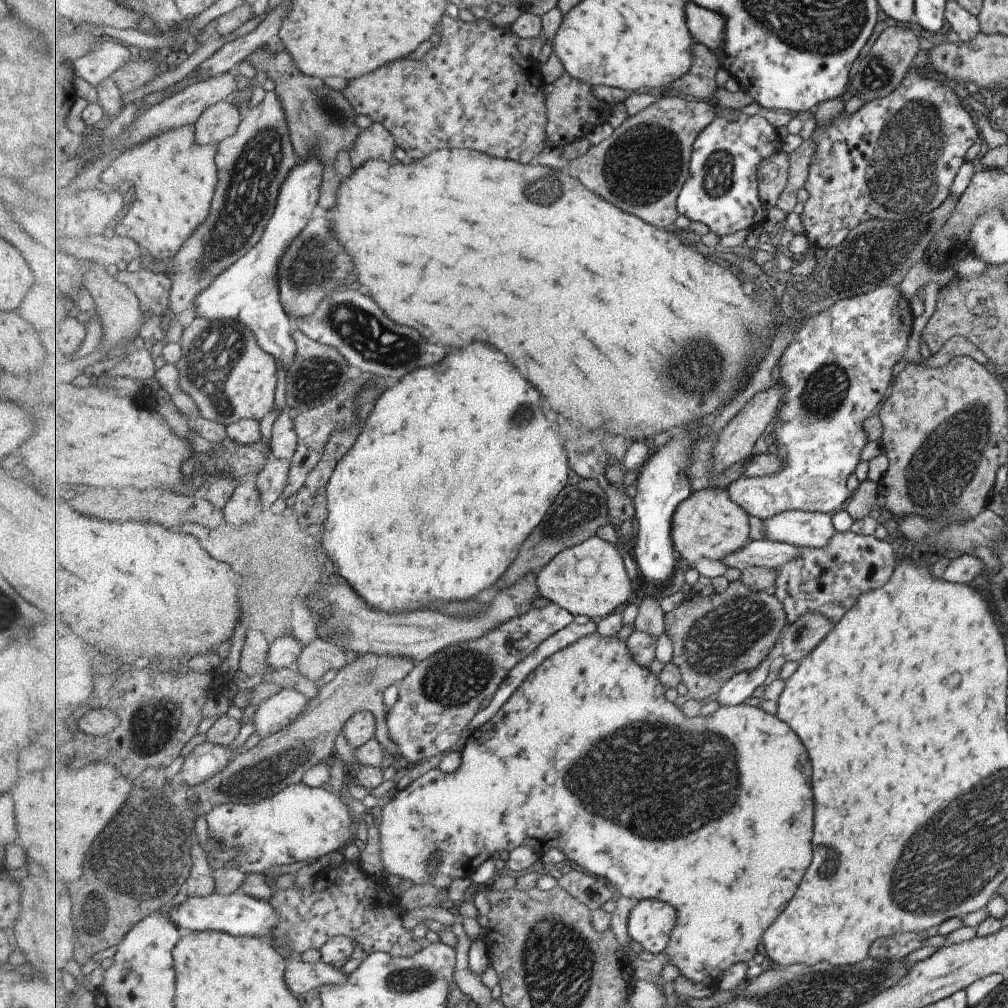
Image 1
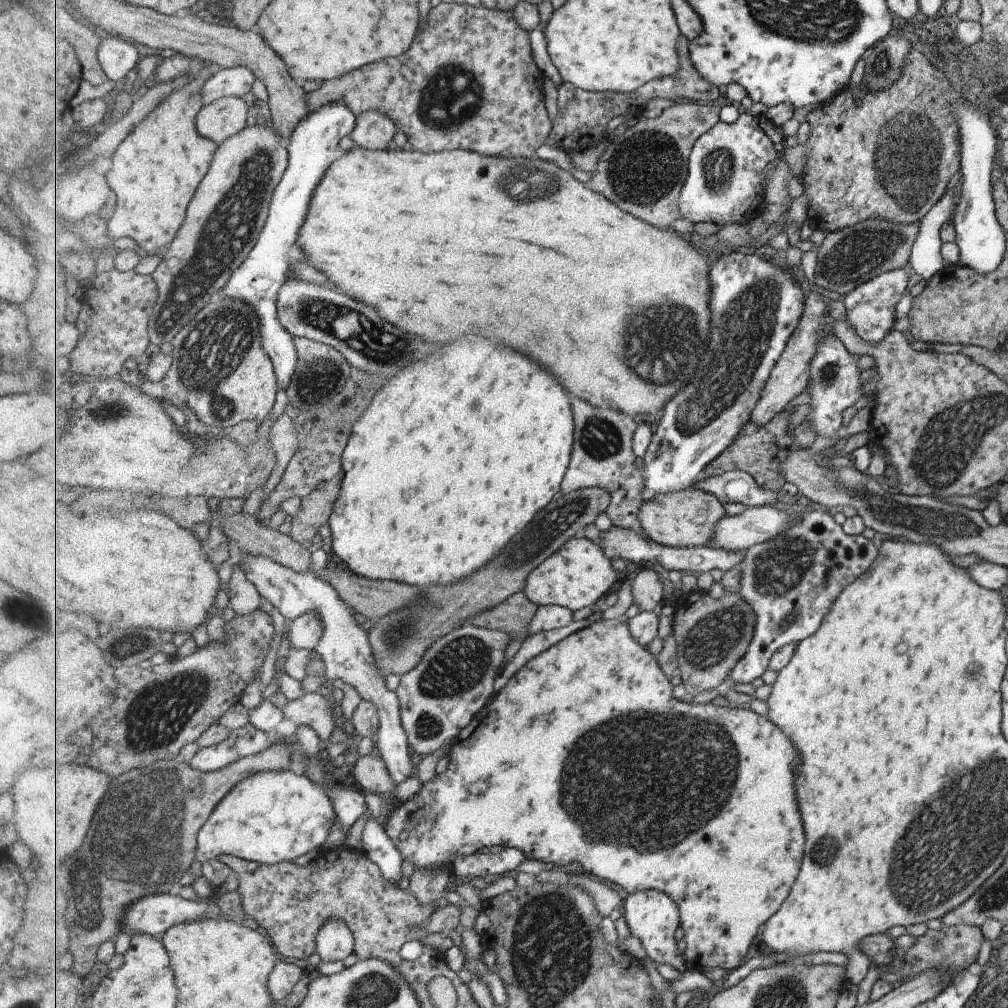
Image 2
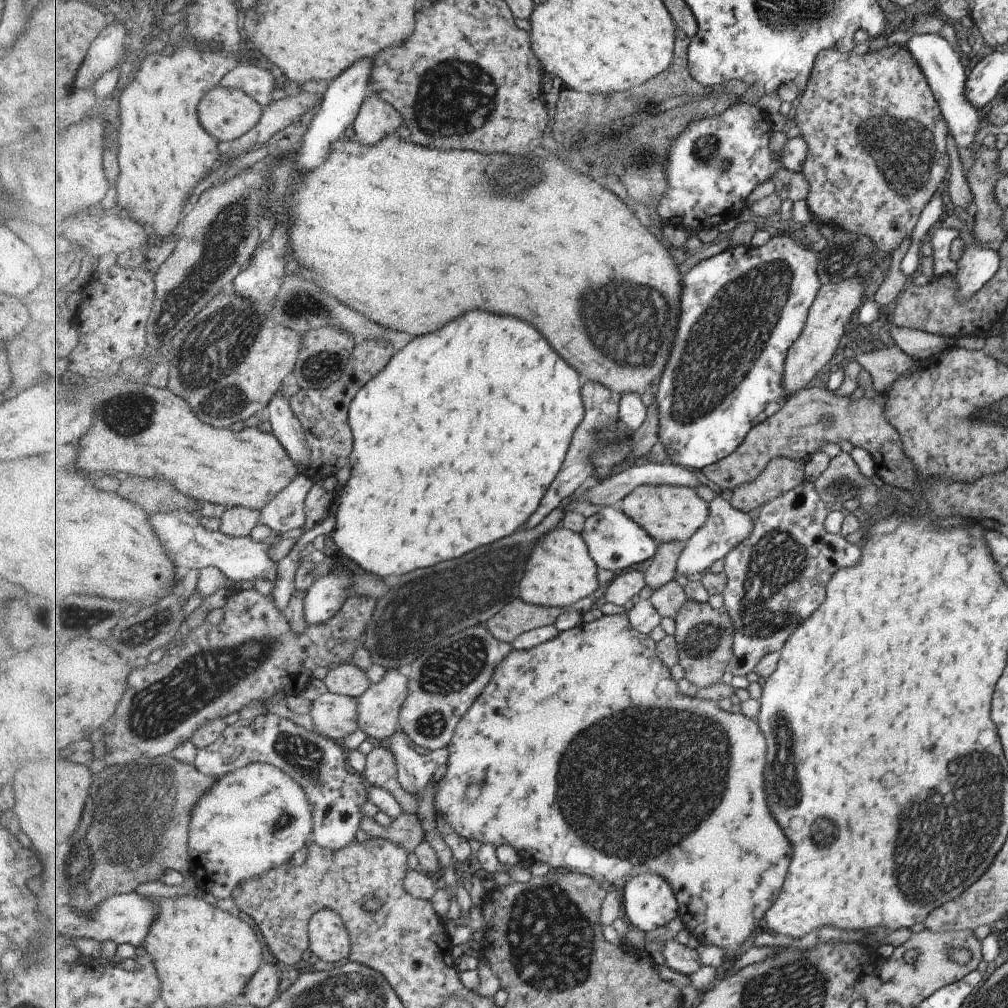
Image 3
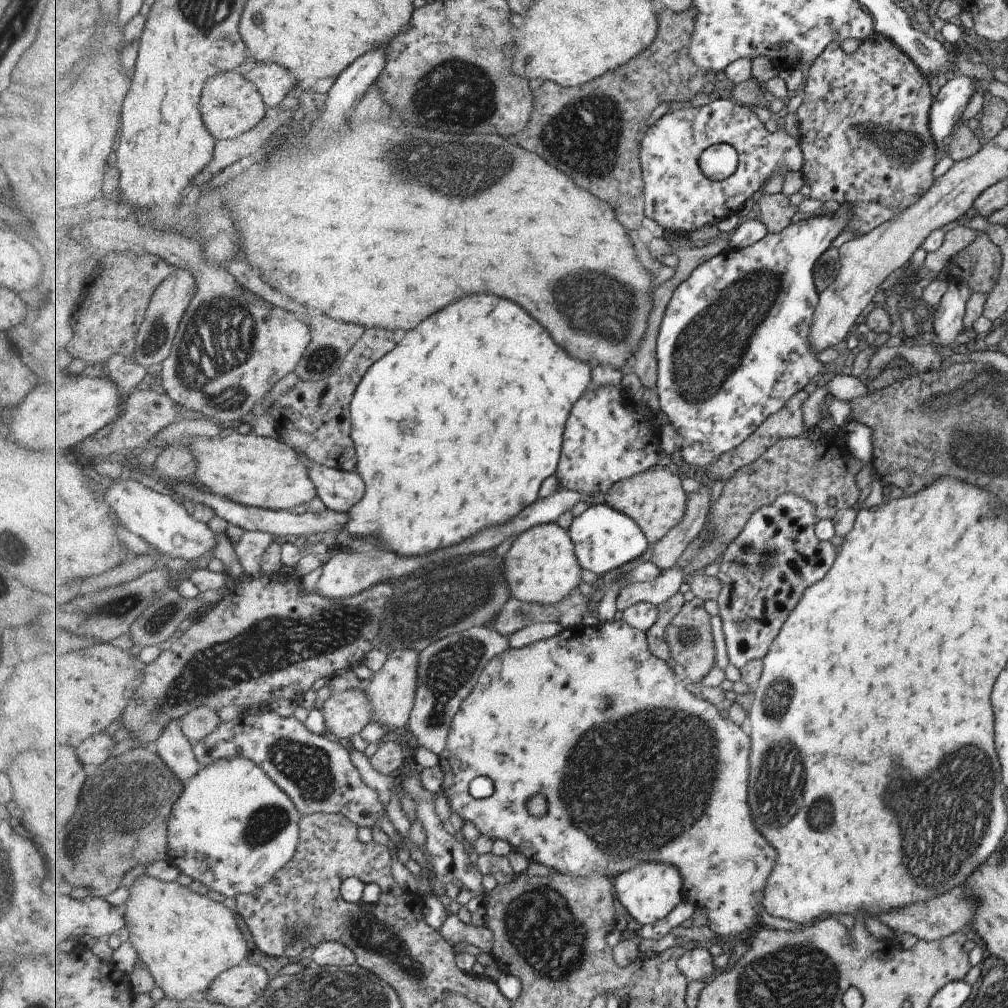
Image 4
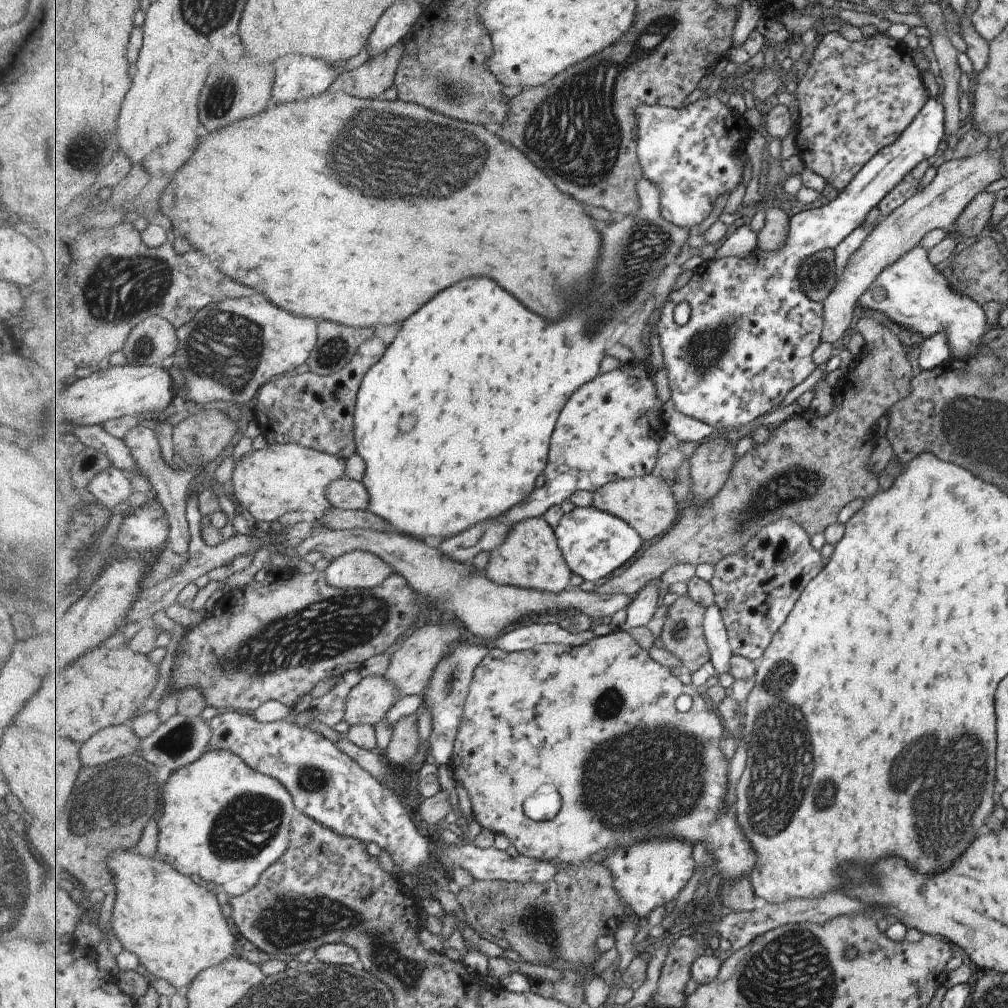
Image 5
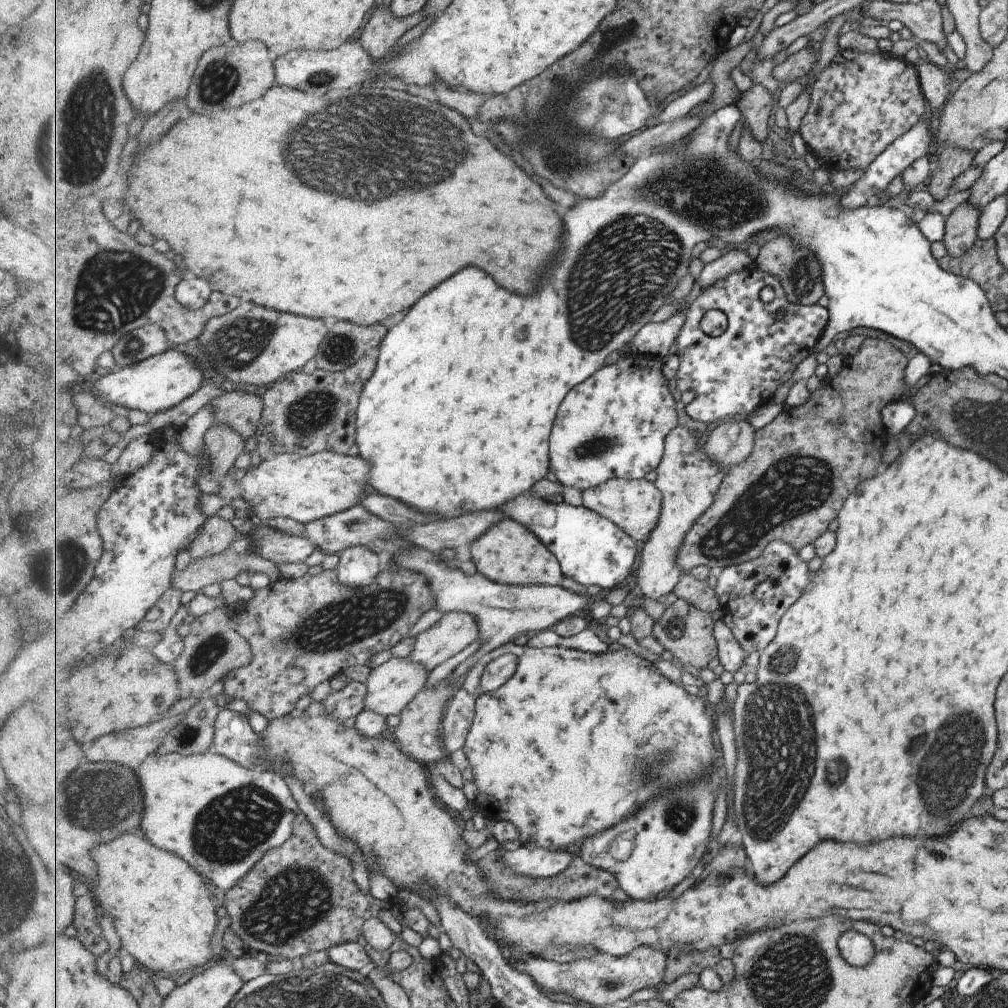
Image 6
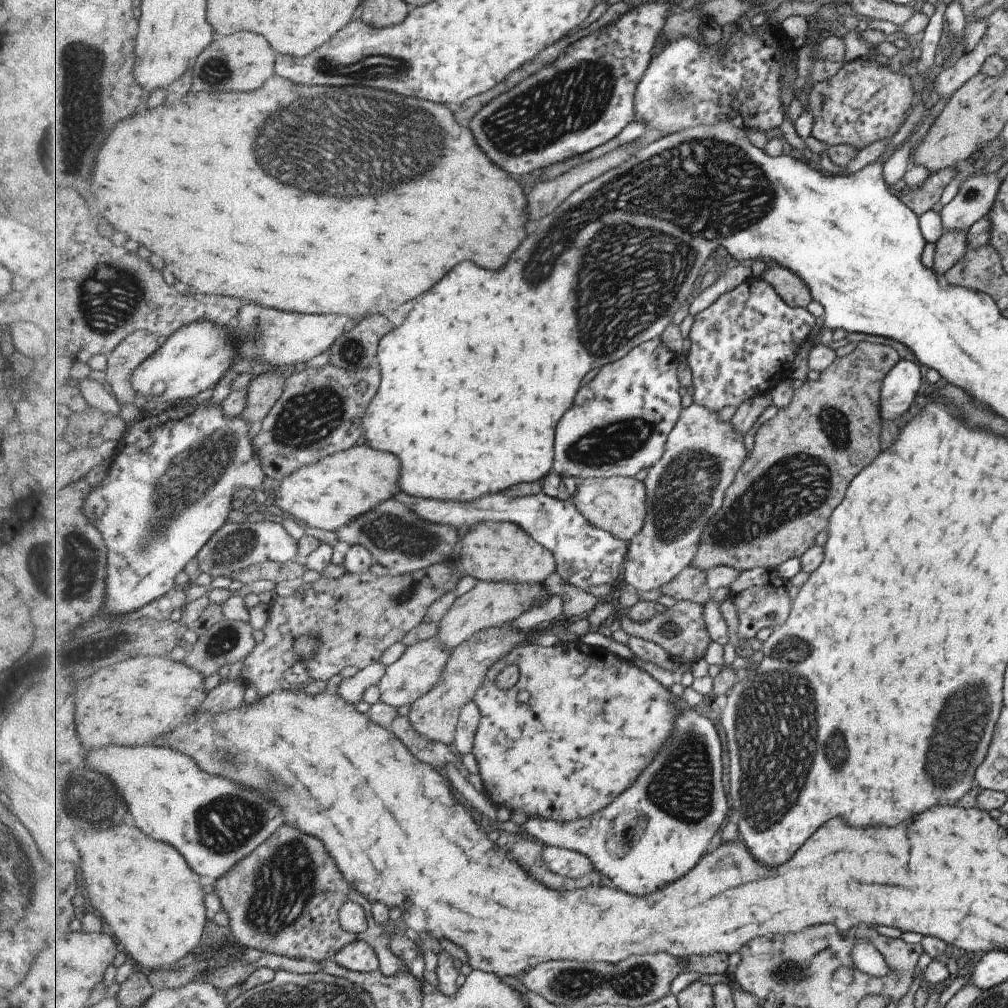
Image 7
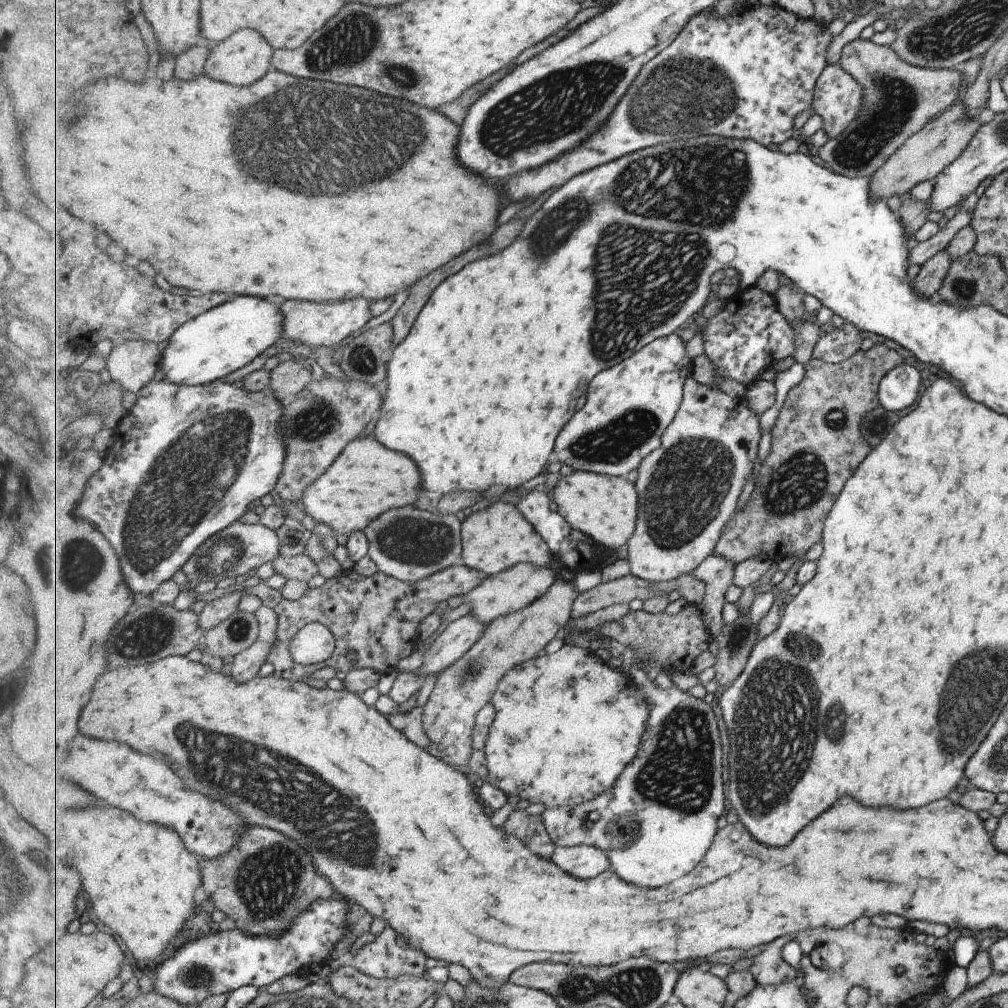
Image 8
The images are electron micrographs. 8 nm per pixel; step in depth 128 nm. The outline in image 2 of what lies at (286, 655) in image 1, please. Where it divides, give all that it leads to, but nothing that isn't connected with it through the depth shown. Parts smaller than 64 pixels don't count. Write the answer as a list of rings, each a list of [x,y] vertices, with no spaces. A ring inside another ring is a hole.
[[[309,612],[305,616],[292,620],[287,633],[288,646],[299,649],[312,651],[320,644],[323,637],[323,620]]]

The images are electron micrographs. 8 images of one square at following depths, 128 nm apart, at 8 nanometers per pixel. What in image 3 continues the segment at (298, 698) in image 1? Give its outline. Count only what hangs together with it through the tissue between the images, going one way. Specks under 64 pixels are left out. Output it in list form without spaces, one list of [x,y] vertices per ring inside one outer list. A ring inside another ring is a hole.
[[[326,693],[311,705],[310,716],[326,738],[340,741],[359,730],[357,697]]]

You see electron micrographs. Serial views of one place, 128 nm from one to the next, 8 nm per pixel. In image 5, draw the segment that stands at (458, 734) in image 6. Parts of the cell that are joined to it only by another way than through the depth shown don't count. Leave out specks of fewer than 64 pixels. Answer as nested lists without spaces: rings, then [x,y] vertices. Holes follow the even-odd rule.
[[[459,640],[454,645],[452,652],[437,665],[430,686],[423,694],[421,707],[428,706],[431,708],[432,725],[429,746],[437,764],[449,765],[452,761],[458,733],[464,722],[465,707],[476,668],[491,650],[493,649],[488,649],[483,644],[469,646],[469,644],[463,644],[463,641]]]

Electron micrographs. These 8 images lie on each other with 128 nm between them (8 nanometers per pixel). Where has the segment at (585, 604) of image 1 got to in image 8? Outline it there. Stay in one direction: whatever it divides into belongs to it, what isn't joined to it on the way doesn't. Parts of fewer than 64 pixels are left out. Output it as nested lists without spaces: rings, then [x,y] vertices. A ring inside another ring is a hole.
[[[499,500],[485,509],[475,511],[462,522],[464,546],[461,564],[489,575],[496,575],[521,563],[549,565],[550,546],[545,536],[534,526],[515,504]]]

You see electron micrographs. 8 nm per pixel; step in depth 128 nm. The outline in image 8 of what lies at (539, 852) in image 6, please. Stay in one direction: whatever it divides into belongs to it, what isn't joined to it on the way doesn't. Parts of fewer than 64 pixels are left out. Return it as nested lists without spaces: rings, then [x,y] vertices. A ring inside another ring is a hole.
[[[591,845],[558,847],[551,859],[553,862],[557,862],[563,870],[569,870],[569,874],[573,874],[577,878],[599,876],[612,866],[612,860],[606,850]]]

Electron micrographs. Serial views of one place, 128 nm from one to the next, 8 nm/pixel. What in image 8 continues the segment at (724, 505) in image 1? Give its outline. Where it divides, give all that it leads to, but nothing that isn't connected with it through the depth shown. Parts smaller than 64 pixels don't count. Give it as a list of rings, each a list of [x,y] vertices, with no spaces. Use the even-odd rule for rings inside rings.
[[[581,469],[558,480],[549,493],[549,503],[574,529],[584,532],[593,542],[622,552],[635,532],[640,514],[640,494],[635,482]]]

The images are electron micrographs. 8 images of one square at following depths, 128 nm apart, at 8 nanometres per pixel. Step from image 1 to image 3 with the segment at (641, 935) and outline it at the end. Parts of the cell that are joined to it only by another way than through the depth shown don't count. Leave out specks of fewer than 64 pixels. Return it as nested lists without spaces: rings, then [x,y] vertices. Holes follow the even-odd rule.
[[[659,874],[635,876],[623,888],[625,914],[639,932],[671,924],[680,915],[676,892]],[[669,938],[663,942],[661,956],[663,956],[664,964],[667,967],[683,975],[699,972],[704,967],[701,966],[699,952],[693,950],[693,948],[683,946],[675,938]]]

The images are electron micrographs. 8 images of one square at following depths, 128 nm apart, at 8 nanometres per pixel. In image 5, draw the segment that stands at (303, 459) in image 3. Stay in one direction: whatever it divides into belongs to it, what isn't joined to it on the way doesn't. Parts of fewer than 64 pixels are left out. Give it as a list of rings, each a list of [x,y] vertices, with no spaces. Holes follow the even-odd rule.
[[[347,476],[332,482],[327,496],[333,508],[355,512],[369,511],[370,494],[366,486]]]

